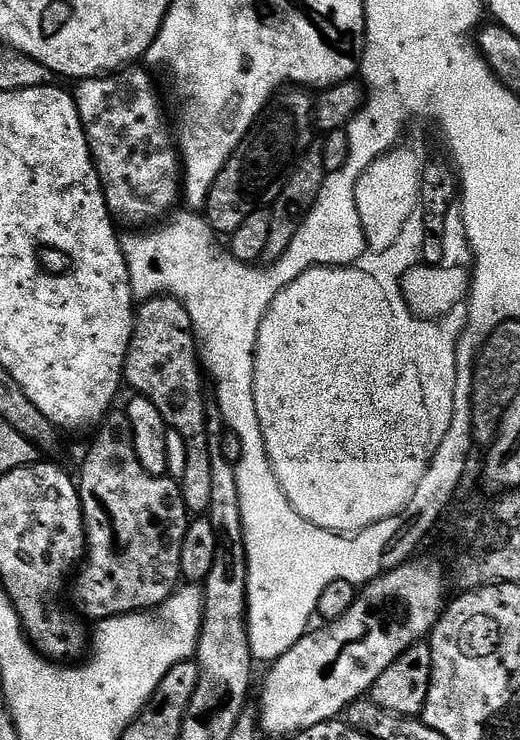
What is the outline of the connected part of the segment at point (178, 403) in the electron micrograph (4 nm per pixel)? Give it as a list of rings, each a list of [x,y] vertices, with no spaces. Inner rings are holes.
[[[157,296],[154,300],[143,301],[136,314],[136,329],[130,342],[128,357],[124,363],[124,379],[133,393],[145,396],[154,406],[158,406],[158,414],[167,422],[173,433],[180,435],[184,443],[184,469],[178,475],[180,493],[186,502],[189,513],[207,513],[212,496],[213,467],[210,462],[210,448],[207,446],[207,406],[204,396],[206,380],[202,375],[200,353],[195,336],[192,335],[190,314],[173,296]]]

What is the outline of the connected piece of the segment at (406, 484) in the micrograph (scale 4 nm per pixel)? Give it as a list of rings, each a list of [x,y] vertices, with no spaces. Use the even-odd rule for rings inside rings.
[[[354,266],[348,272],[308,272],[308,276],[299,276],[290,282],[290,286],[282,289],[278,298],[270,302],[258,330],[254,391],[260,404],[260,420],[264,420],[264,436],[268,436],[268,448],[272,448],[272,460],[276,460],[276,472],[280,472],[284,488],[288,488],[292,504],[296,504],[304,516],[316,520],[316,524],[328,524],[328,528],[360,528],[360,524],[380,520],[380,516],[388,516],[388,512],[402,510],[412,501],[432,456],[445,441],[440,432],[428,424],[428,412],[424,412],[424,404],[420,404],[420,384],[416,384],[412,356],[408,356],[408,348],[400,348],[400,344],[408,344],[408,336],[412,336],[409,317],[404,316],[402,322],[396,324],[376,324],[377,287],[373,280],[368,280],[368,272],[360,266]]]

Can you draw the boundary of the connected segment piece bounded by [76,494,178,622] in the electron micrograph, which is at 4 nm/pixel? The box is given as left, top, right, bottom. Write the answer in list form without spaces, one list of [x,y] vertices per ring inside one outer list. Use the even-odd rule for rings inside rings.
[[[88,494],[88,504],[80,505],[84,511],[87,563],[83,565],[79,573],[80,585],[77,586],[76,592],[80,595],[81,606],[84,607],[83,615],[89,621],[99,622],[108,620],[111,616],[129,616],[132,612],[155,610],[161,604],[165,604],[172,597],[172,593],[177,591],[178,585],[174,582],[164,582],[162,572],[150,574],[150,572],[134,570],[134,564],[130,564],[130,558],[128,560],[120,558],[120,562],[124,564],[122,572],[118,570],[120,562],[116,560],[112,570],[112,564],[106,562],[106,552],[110,548],[110,528],[114,524],[112,514],[104,510],[102,502],[98,504],[98,498],[94,494]],[[86,506],[88,506],[87,510]]]

